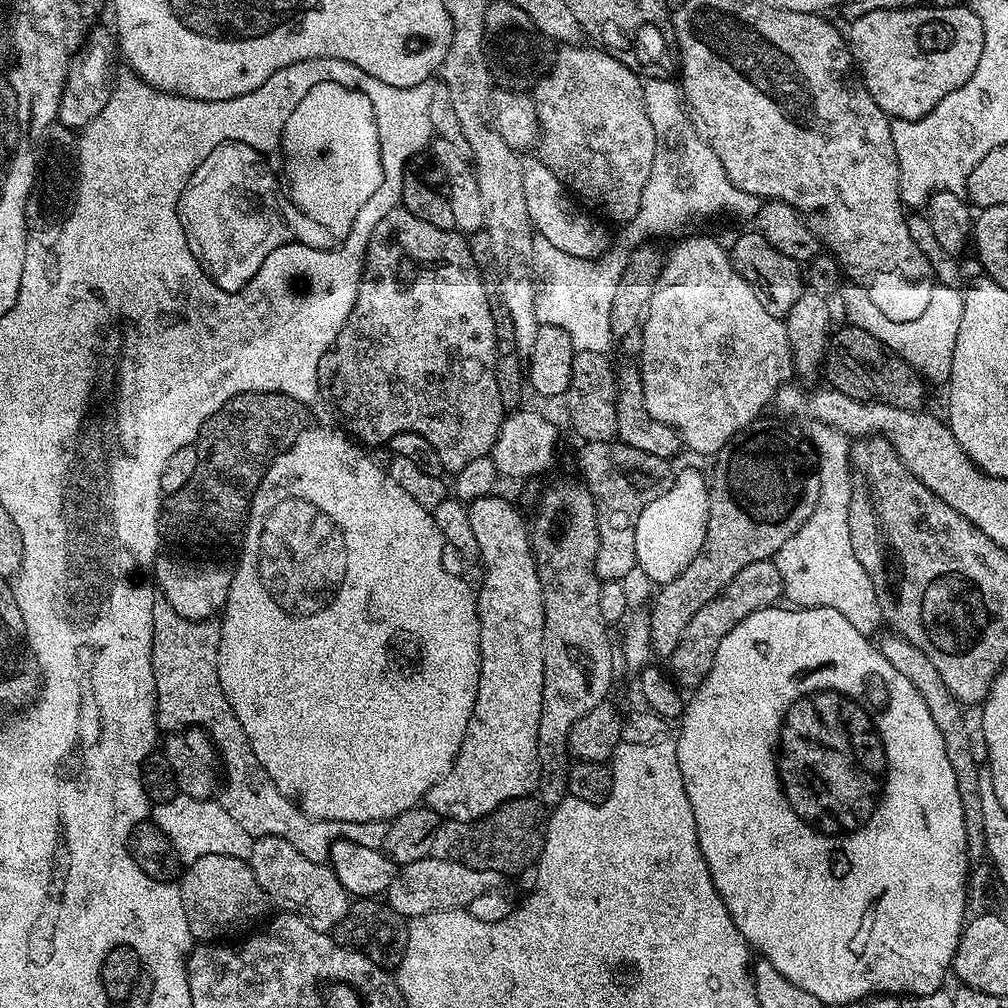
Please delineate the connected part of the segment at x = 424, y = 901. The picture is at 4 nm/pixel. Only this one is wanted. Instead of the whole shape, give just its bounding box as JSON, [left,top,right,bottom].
[386,856,504,917]

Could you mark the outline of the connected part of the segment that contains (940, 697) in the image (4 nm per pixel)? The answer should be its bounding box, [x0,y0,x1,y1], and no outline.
[878,634,984,861]

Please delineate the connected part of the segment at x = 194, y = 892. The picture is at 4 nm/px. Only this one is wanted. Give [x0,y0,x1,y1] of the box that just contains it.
[178,854,270,942]

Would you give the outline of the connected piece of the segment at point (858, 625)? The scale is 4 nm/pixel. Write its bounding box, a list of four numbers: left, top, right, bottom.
[774,423,882,638]

